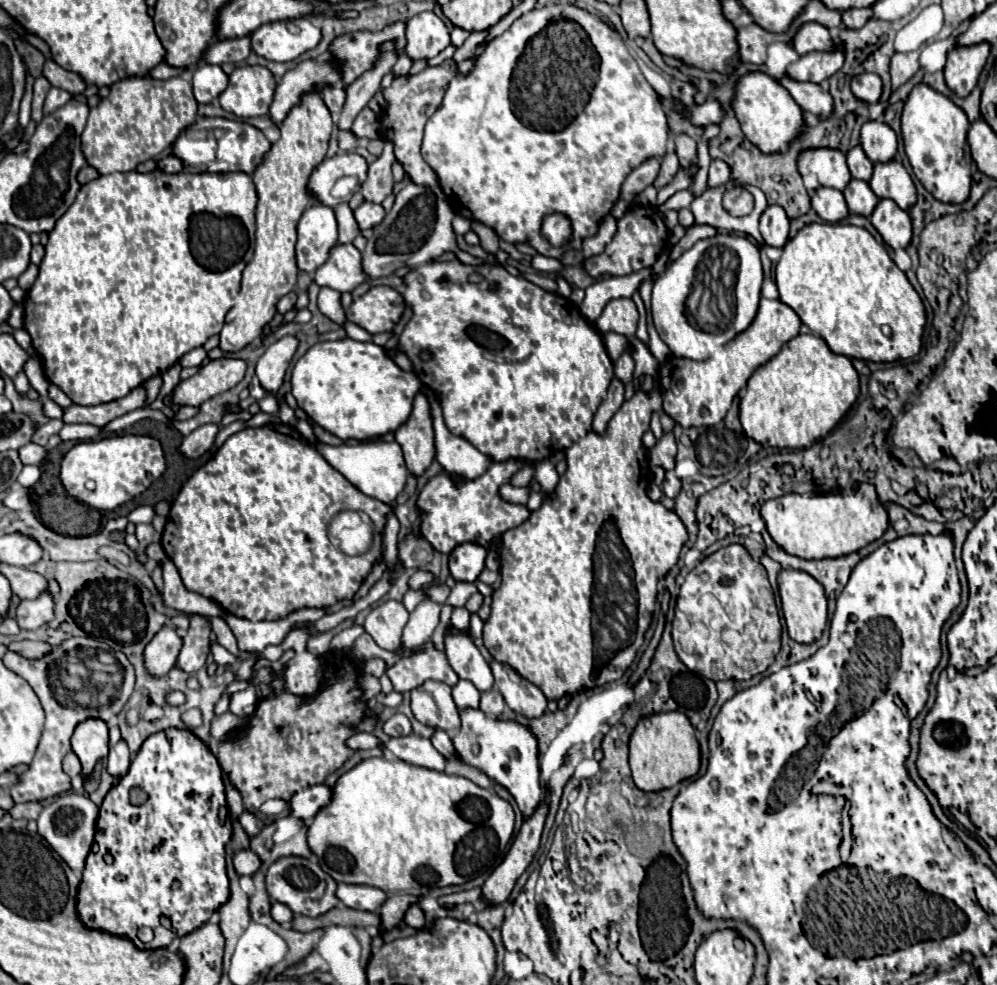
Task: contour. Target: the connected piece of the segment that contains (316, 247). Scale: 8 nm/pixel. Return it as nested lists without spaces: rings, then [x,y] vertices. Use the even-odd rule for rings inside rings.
[[[320,202],[308,206],[298,222],[298,268],[312,276],[328,260],[328,252],[336,242],[338,224],[334,210]]]

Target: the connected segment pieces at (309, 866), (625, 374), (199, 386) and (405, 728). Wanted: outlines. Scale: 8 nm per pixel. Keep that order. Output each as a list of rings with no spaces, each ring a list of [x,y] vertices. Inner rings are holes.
[[[286,856],[276,860],[266,874],[266,888],[272,900],[286,904],[294,914],[302,916],[320,916],[340,904],[336,896],[336,880],[328,876],[318,862],[300,856]]]
[[[624,352],[624,354],[614,362],[614,376],[616,376],[622,384],[626,384],[626,382],[630,382],[630,380],[634,378],[634,360],[632,360],[632,356],[630,356],[628,352]]]
[[[212,360],[188,380],[178,382],[170,404],[200,406],[208,398],[234,388],[242,380],[244,372],[246,364],[242,360]]]
[[[394,714],[386,724],[384,724],[384,732],[388,736],[408,736],[412,734],[412,724],[404,714]]]

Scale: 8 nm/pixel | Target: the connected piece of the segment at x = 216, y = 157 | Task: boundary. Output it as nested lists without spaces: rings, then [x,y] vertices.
[[[198,118],[188,126],[174,142],[174,154],[184,162],[186,172],[246,172],[252,174],[262,164],[264,154],[270,150],[268,138],[246,122],[234,122],[226,118]]]

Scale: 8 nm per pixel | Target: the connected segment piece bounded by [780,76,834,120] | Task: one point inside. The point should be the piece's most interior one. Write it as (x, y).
(812, 98)

